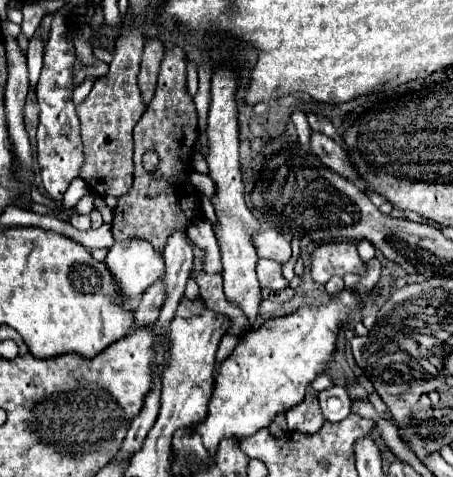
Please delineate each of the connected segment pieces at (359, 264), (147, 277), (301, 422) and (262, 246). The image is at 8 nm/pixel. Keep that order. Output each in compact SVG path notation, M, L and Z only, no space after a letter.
M324 242L312 252L312 278L326 284L334 274L344 276L348 272L362 274L364 262L360 260L356 246L350 242Z
M120 240L106 256L106 266L120 284L124 302L142 294L154 280L164 274L164 256L148 240Z
M308 392L306 398L290 408L286 412L286 422L288 422L288 430L290 432L302 432L302 434L314 434L322 428L324 418L320 414L320 406L318 406L318 398L314 392Z
M270 228L262 230L262 234L254 234L254 246L260 258L270 258L280 264L286 264L292 258L290 242Z

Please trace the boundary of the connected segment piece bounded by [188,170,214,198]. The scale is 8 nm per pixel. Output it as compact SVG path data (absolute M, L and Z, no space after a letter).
M192 170L190 171L188 178L190 178L190 182L192 182L196 188L200 188L208 198L212 198L212 194L214 194L214 182L210 180L208 174L201 174Z

